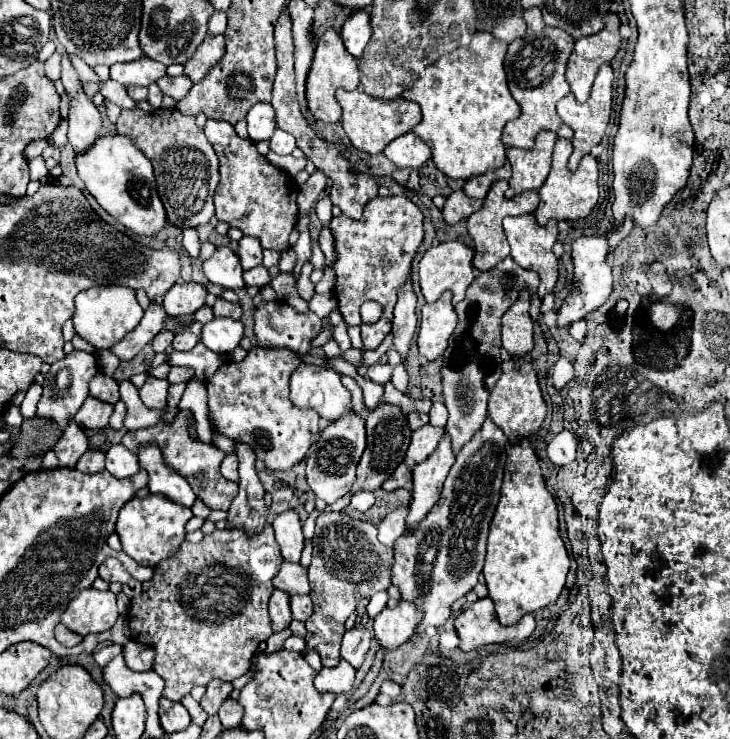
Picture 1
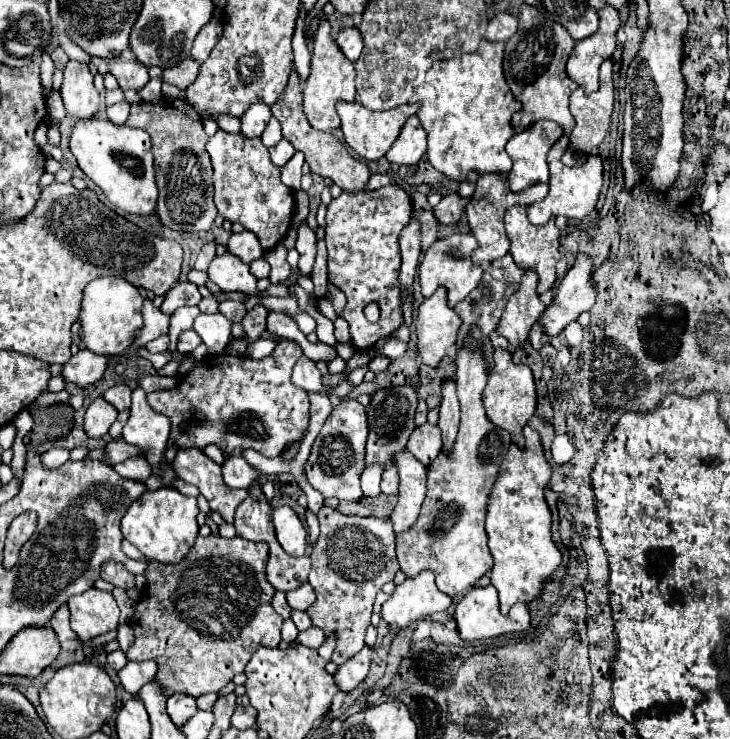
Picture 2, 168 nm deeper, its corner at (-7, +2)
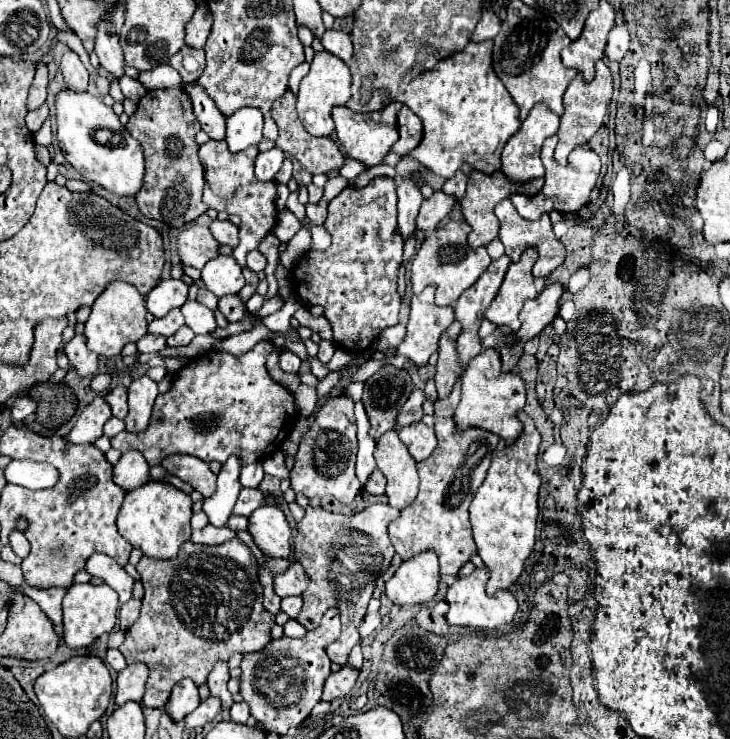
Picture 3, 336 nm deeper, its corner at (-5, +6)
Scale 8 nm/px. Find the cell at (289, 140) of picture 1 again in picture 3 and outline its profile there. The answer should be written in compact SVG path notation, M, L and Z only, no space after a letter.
M274 147L266 153L260 153L256 157L256 165L254 165L254 177L258 181L274 181L274 175L278 173L278 169L282 167L282 161L284 161L284 151Z

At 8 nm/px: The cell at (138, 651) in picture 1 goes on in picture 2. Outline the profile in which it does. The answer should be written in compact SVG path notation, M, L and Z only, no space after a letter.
M128 661L124 669L118 671L118 677L120 677L120 683L122 687L136 695L138 689L156 677L156 671L158 671L158 665L154 661Z

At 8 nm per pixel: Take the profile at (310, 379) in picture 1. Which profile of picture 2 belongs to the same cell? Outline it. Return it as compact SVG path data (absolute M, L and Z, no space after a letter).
M300 357L294 365L292 371L292 383L298 385L300 389L308 391L308 393L320 393L320 395L330 395L334 391L332 385L324 385L322 383L322 373L316 367L316 361L308 359L308 357Z

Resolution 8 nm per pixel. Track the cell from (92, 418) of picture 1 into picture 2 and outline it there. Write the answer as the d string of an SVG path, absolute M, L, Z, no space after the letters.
M102 397L94 399L84 415L84 429L86 429L88 437L92 437L92 439L104 437L108 433L110 425L116 421L116 417L118 417L118 411L108 401L104 401Z

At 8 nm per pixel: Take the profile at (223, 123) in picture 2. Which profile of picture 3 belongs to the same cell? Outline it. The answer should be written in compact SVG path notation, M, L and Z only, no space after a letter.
M190 83L186 87L186 93L192 99L192 107L194 107L194 115L202 127L202 131L208 133L210 139L224 139L224 125L226 125L226 117L218 111L216 103L212 101L212 97L198 85L198 83Z

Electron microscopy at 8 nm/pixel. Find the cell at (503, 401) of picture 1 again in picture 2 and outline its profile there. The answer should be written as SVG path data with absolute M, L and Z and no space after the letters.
M496 349L494 351L494 371L490 373L488 385L484 389L484 407L486 407L488 419L496 427L506 429L512 435L512 441L522 447L524 445L522 429L536 413L536 403L538 403L538 397L536 397L536 383L534 383L532 369L524 363L514 363L510 351Z

